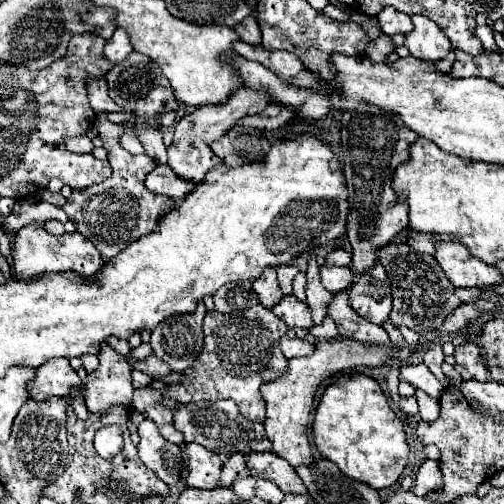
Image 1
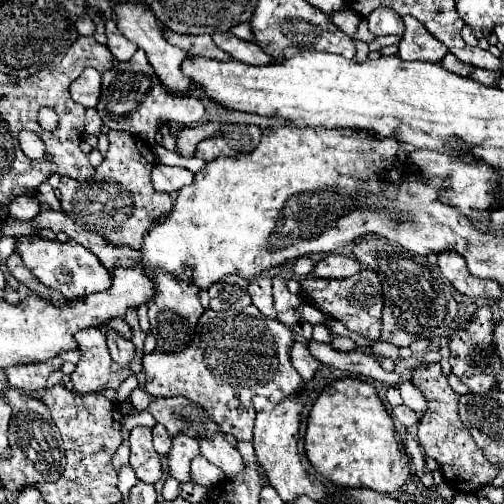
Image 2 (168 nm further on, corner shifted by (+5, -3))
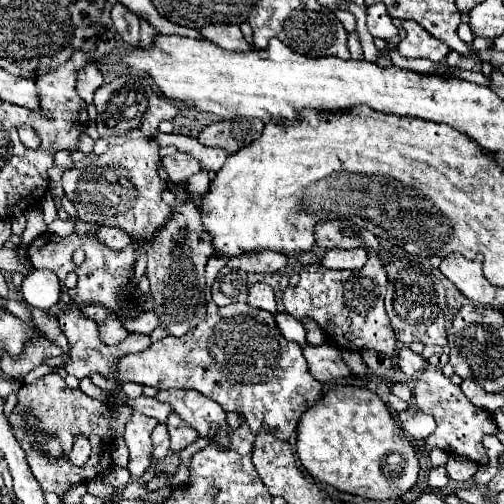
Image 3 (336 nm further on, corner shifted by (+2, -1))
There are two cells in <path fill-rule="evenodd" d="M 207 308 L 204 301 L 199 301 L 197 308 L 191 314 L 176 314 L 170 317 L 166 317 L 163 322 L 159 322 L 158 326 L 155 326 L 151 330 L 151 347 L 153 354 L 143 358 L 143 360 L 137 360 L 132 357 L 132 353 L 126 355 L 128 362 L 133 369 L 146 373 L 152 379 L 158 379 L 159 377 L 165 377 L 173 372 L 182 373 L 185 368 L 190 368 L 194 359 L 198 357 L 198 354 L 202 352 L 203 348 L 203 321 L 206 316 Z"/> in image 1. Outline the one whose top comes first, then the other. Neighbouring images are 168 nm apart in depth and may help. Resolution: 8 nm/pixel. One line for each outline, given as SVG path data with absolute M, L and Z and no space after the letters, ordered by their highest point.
M199 301L191 314L176 314L166 317L151 330L153 354L166 362L173 372L182 373L190 368L203 348L203 321L207 308Z
M129 353L126 355L126 358L133 369L146 373L152 379L158 379L161 376L165 377L172 372L170 366L154 354L150 354L150 356L143 358L143 360L137 360L132 357L132 353Z

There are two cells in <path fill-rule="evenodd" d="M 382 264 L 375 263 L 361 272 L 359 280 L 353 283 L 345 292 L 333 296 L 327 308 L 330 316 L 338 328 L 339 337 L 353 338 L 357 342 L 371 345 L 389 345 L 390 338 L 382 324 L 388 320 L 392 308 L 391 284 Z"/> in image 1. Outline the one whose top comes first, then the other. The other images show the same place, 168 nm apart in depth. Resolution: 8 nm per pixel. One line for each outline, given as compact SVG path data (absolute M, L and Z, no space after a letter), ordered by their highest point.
M375 263L363 270L359 280L347 289L352 310L372 324L384 324L392 308L390 282L382 264Z
M347 291L334 295L331 301L327 308L327 316L334 320L339 337L353 338L357 342L371 345L386 346L391 343L382 325L363 320L361 316L358 316L358 313L352 310L347 300Z

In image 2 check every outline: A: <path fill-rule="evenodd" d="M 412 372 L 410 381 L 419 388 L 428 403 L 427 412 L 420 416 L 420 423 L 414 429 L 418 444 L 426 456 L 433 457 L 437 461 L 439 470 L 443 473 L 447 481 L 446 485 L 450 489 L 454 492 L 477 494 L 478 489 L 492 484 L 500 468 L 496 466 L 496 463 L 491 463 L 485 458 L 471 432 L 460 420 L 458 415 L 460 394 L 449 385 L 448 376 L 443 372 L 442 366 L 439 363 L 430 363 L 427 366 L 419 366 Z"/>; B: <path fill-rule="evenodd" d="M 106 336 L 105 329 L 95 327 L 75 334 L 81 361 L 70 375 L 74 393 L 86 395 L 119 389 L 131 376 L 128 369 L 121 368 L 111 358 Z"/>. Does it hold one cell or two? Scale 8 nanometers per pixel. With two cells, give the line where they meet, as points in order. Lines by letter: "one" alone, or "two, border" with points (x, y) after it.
A: one
B: one

